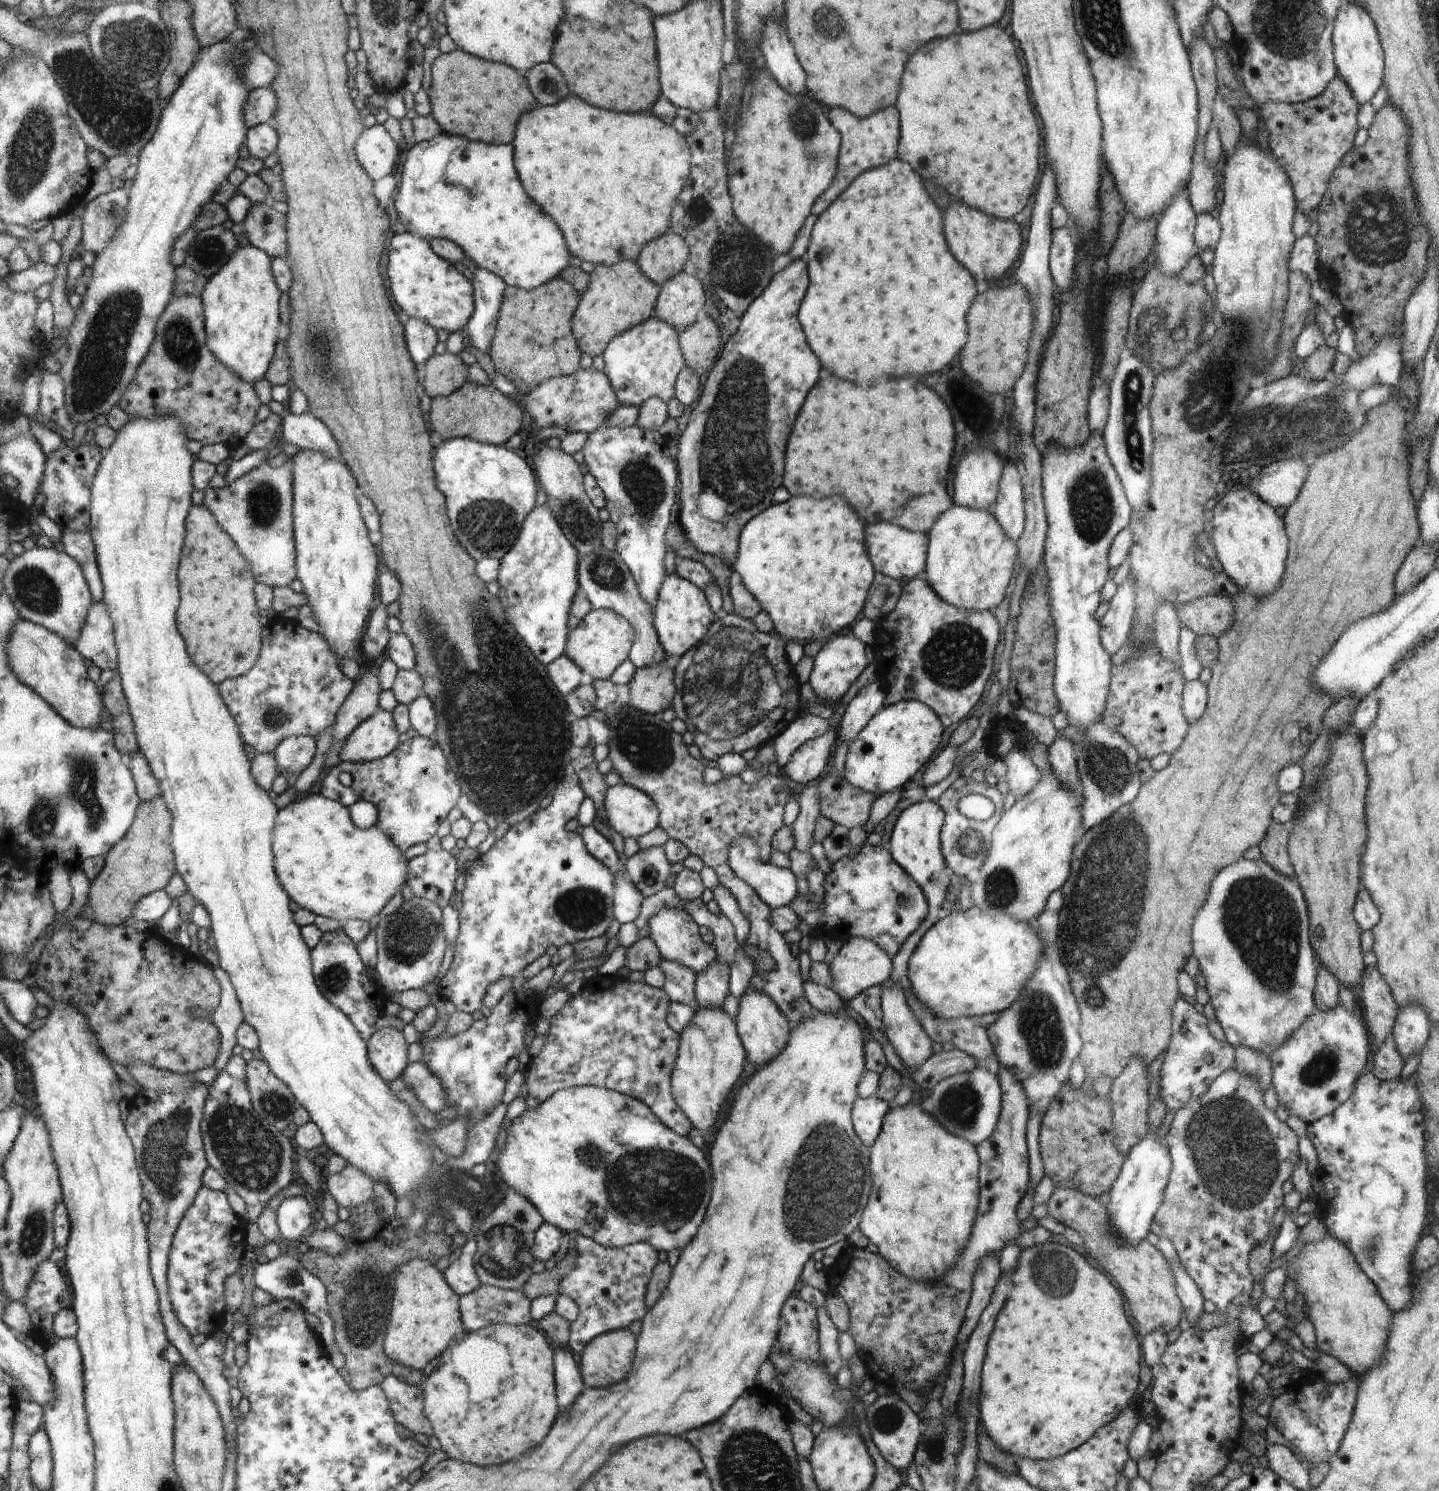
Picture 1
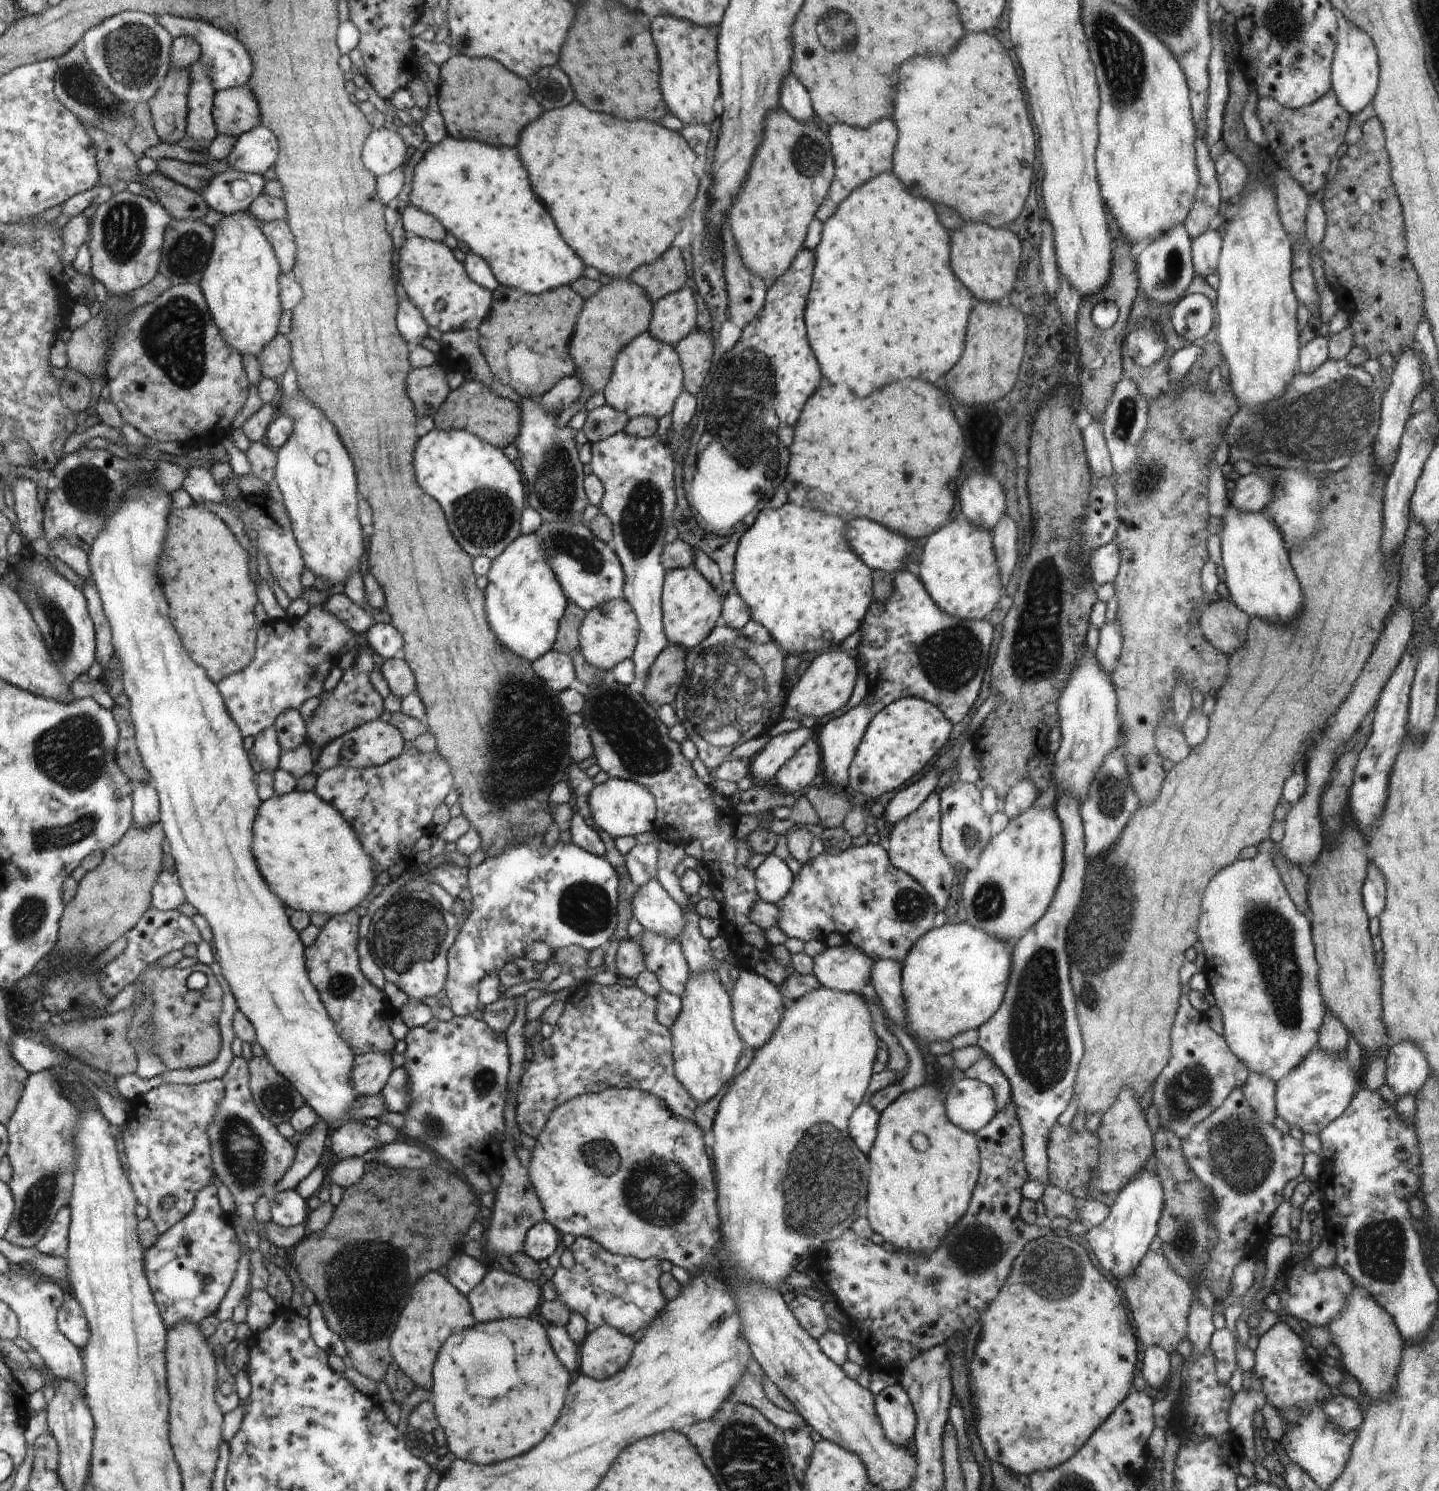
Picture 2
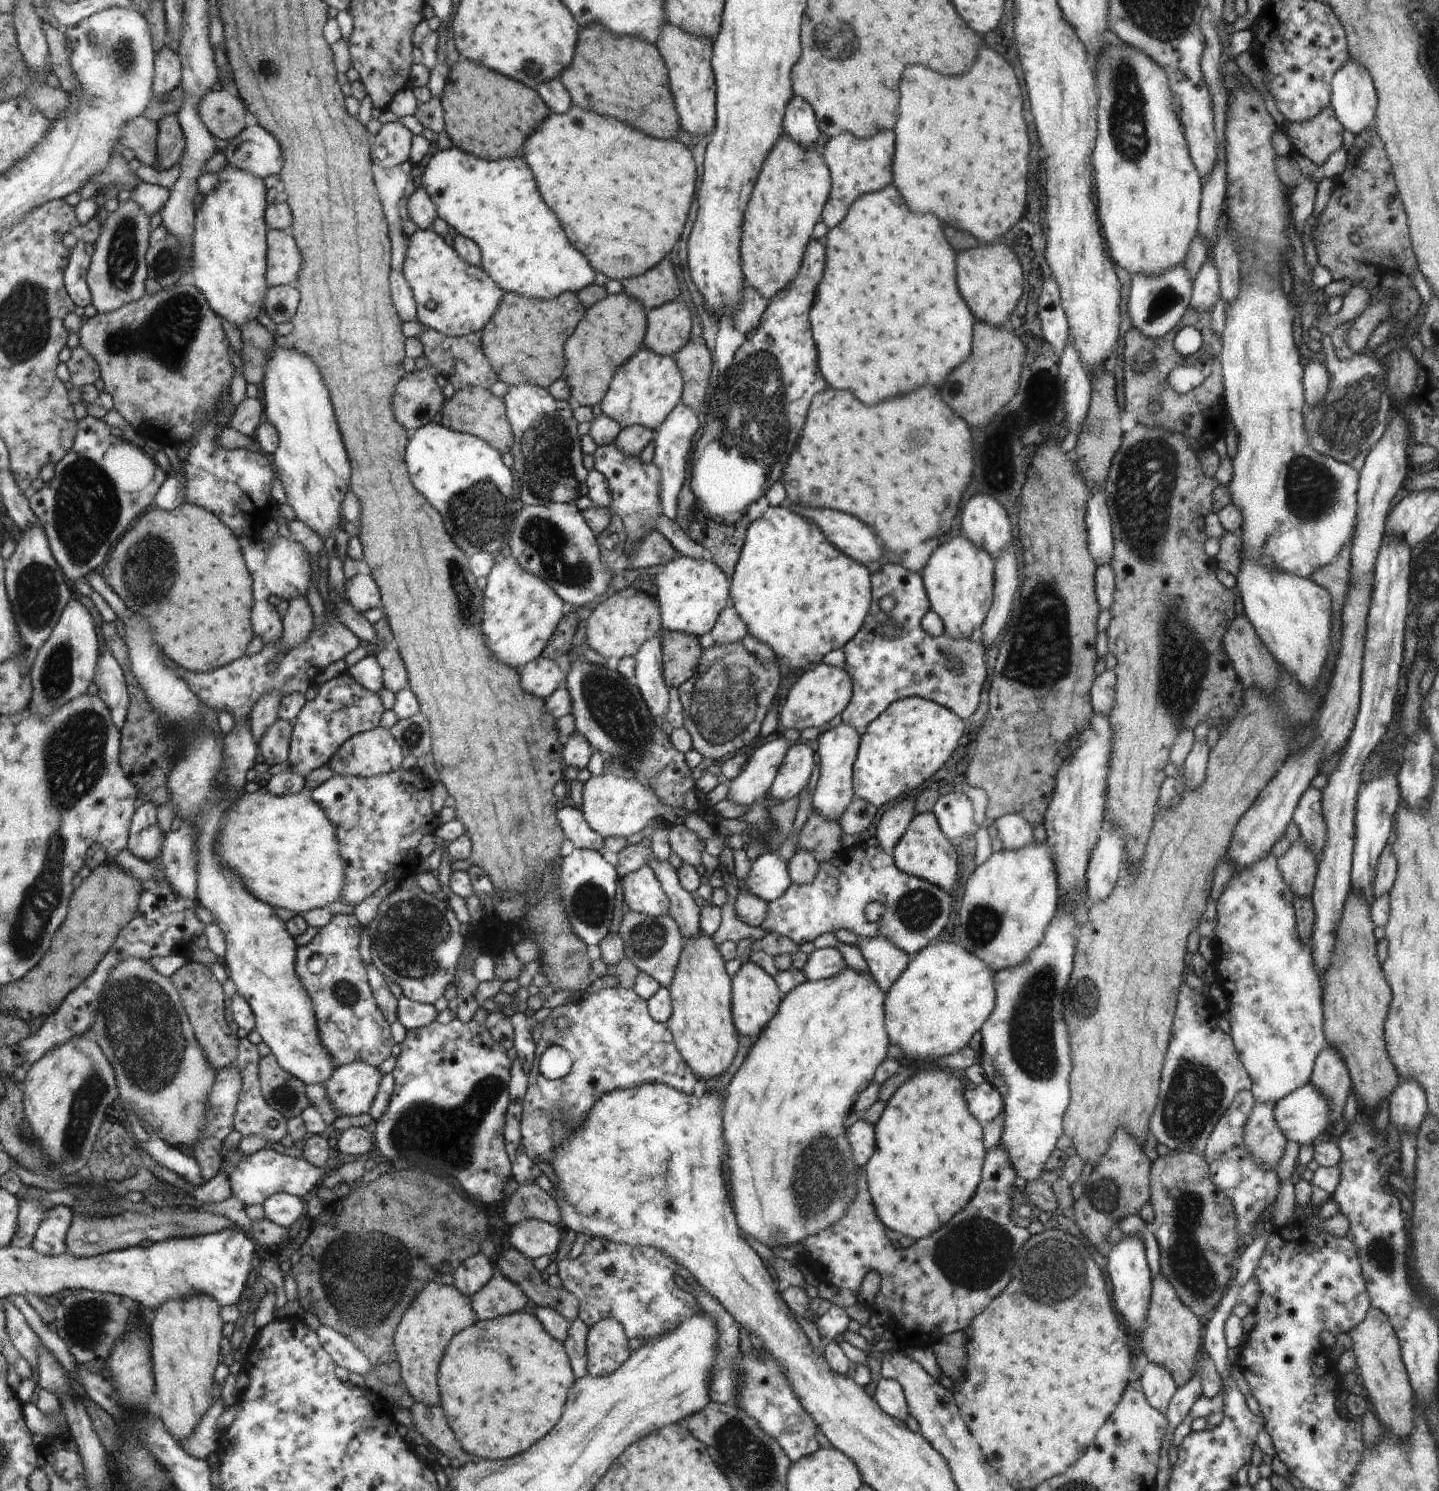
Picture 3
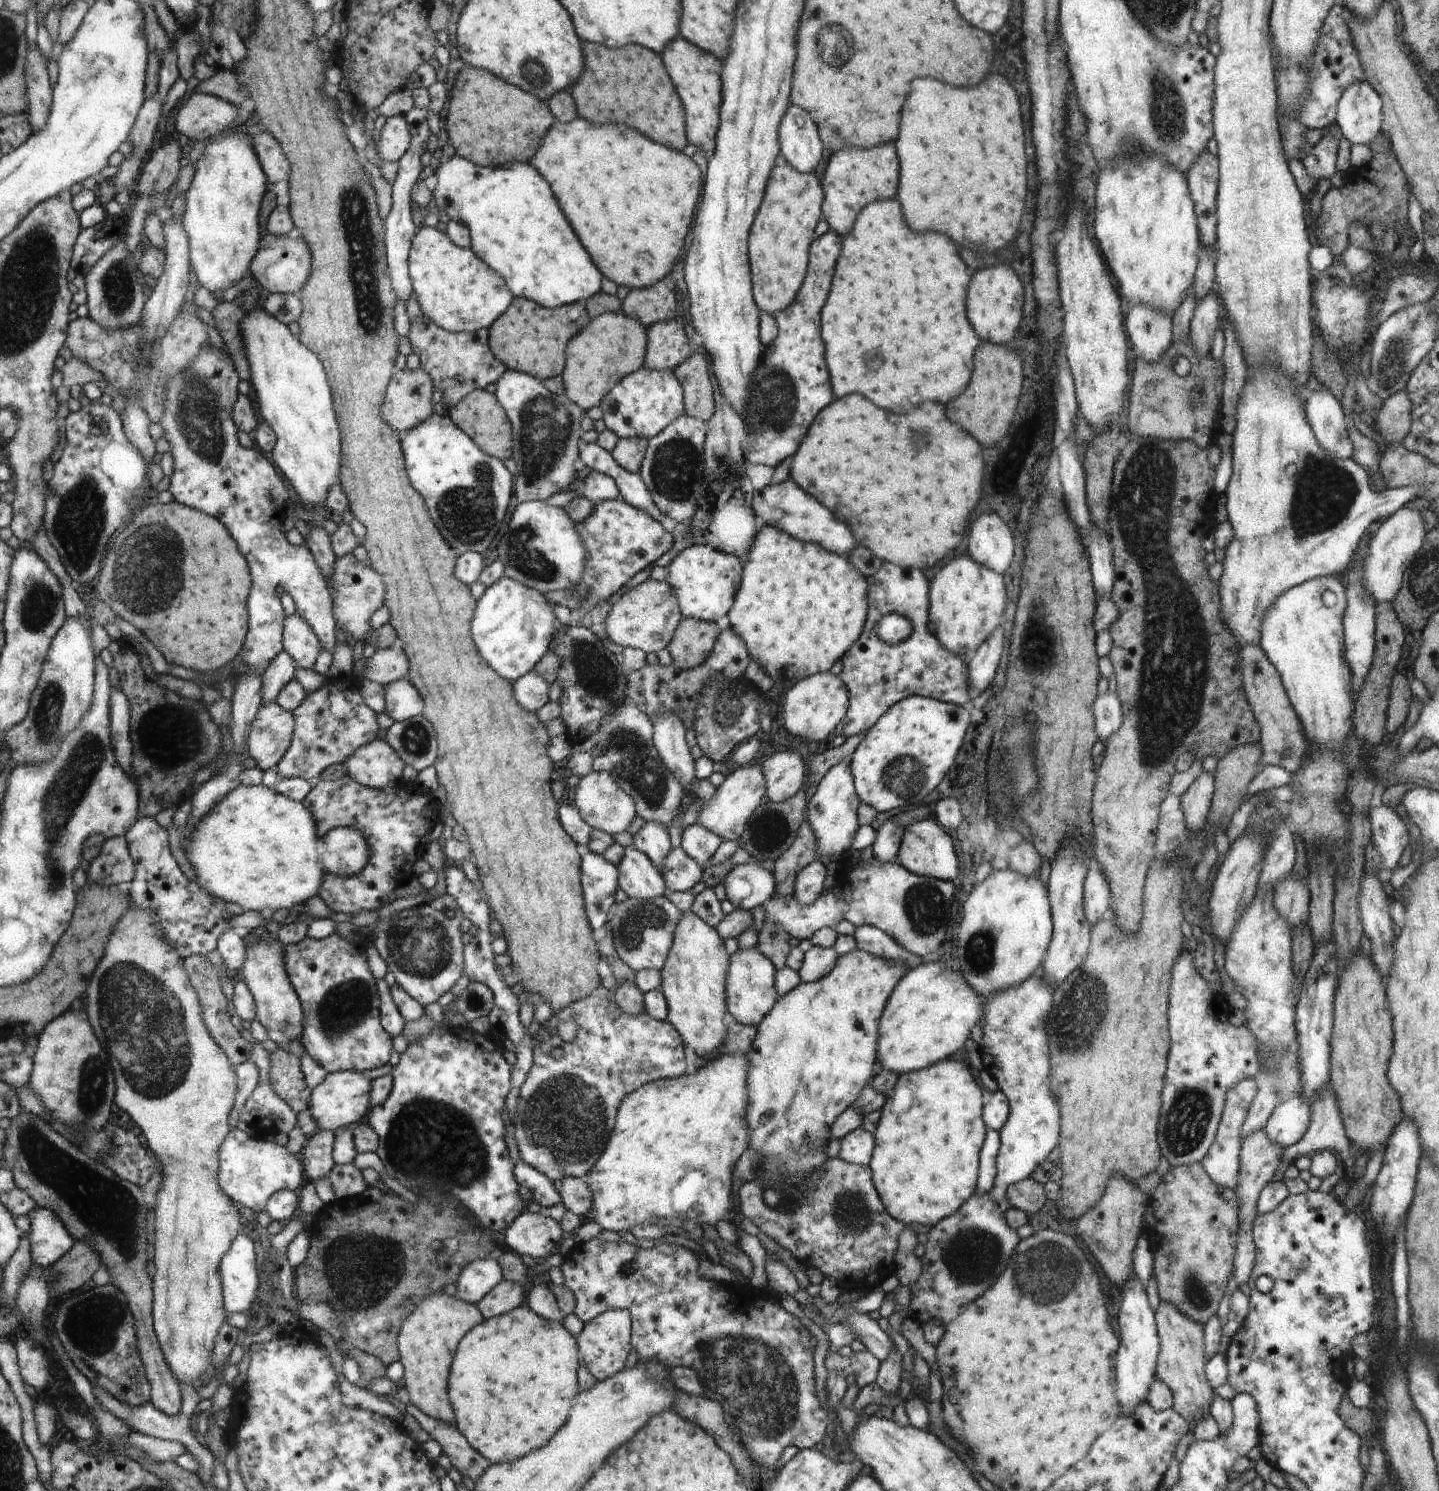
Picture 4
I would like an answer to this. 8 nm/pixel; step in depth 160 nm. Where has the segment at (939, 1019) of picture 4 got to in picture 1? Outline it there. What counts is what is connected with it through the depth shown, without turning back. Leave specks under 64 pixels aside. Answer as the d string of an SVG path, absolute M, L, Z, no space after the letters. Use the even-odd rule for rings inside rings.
M956 909L951 911L945 918L936 922L936 924L933 924L924 933L924 936L922 936L918 946L909 959L905 979L910 981L912 992L916 995L916 998L919 999L921 1003L924 1003L926 1008L929 1008L930 1012L933 1012L935 1017L943 1019L959 1019L964 1017L979 1018L983 1014L988 1014L989 1012L998 1014L1002 1013L1003 1010L1010 1008L1012 1001L1018 998L1019 992L1023 989L1023 986L1028 984L1028 977L1031 977L1031 974L1037 971L1037 966L1041 963L1042 957L1045 957L1045 943L1039 936L1035 920L1021 921L1020 919L1015 919L1013 916L1007 914L987 915L983 912L976 911L965 913Z

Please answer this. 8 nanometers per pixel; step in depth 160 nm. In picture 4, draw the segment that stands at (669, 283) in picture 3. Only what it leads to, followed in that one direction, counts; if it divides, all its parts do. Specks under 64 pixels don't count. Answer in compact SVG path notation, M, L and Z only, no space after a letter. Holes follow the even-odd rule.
M659 282L648 288L631 289L622 301L620 310L650 327L676 318L676 308L676 294L664 282Z

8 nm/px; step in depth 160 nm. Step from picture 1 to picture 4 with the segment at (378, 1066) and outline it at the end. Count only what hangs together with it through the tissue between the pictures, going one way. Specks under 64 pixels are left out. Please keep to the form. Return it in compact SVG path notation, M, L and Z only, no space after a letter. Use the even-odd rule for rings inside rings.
M354 1070L328 1073L323 1077L323 1082L311 1090L309 1110L318 1128L334 1132L338 1128L346 1128L362 1121L364 1116L370 1113L372 1080L363 1073Z

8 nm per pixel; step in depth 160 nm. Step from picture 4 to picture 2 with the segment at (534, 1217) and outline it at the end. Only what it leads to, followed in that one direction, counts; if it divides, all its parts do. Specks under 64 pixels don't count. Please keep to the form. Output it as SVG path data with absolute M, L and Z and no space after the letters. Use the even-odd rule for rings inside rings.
M543 1221L534 1224L528 1230L523 1251L539 1263L548 1260L556 1252L560 1239L561 1235L556 1228L547 1221Z

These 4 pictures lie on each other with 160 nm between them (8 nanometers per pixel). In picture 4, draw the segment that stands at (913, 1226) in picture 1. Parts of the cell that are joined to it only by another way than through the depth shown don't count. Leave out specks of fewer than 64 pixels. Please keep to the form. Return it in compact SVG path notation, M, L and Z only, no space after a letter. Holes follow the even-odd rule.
M944 1060L926 1069L900 1075L880 1110L871 1158L876 1190L888 1212L908 1225L934 1226L954 1214L972 1195L978 1184L978 1154L986 1134L982 1092L960 1060Z

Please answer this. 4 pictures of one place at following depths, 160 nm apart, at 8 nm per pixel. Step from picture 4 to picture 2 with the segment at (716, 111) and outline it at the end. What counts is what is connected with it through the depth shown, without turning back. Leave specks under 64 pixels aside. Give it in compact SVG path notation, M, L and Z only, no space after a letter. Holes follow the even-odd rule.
M656 16L652 22L652 34L656 34L656 46L660 46L660 70L663 70L660 78L660 86L664 94L664 102L667 109L684 124L712 124L716 118L714 114L714 102L720 94L718 82L718 58L719 58L719 26L700 26L676 16Z

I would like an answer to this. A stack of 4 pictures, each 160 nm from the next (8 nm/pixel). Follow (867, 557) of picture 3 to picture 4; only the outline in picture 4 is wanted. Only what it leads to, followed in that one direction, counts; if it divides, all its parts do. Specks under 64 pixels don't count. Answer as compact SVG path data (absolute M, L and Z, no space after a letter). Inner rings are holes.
M792 479L784 482L766 485L764 488L755 490L752 506L756 516L760 516L770 526L787 532L795 539L802 542L809 542L824 547L827 551L847 556L850 548L854 548L856 540L850 532L850 528L836 520L834 514L830 514L822 504L816 502L814 496L800 488Z

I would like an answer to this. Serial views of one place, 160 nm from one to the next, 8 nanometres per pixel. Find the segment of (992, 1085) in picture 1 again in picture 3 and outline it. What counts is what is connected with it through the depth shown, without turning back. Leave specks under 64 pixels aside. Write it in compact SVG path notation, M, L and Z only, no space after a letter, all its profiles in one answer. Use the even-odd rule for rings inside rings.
M987 1081L969 1090L968 1110L983 1125L992 1121L996 1114L1003 1112L1002 1096Z

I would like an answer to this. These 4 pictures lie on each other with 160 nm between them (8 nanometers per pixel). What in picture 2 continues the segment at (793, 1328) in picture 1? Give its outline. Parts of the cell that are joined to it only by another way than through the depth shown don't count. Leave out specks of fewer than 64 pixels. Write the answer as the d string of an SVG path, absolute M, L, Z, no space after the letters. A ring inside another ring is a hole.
M793 1289L785 1292L784 1302L788 1304L800 1327L806 1330L812 1339L818 1341L828 1329L827 1315L823 1310L824 1303L818 1299L808 1298Z

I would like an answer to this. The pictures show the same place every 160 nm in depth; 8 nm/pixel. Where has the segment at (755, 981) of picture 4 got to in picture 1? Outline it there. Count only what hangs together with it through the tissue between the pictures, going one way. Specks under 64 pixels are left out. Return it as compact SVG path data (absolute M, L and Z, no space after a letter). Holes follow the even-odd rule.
M749 986L739 998L736 1022L739 1026L740 1038L743 1038L744 1046L747 1048L747 1060L757 1068L778 1057L790 1036L790 1022L787 1016L770 995L759 991L758 988Z

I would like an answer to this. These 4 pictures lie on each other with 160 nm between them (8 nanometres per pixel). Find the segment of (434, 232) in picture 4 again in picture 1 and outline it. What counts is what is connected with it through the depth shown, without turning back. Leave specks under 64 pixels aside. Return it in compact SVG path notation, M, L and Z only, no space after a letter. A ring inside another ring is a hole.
M410 231L397 233L389 242L388 276L392 282L392 298L406 310L409 317L418 317L436 330L449 333L464 330L475 312L475 298L472 298L472 284L446 259L431 249L430 242Z

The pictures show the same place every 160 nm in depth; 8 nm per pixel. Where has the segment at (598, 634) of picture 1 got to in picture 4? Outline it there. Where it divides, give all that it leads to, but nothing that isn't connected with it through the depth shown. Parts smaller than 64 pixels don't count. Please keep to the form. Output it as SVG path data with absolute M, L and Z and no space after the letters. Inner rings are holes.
M648 579L622 594L622 598L612 601L609 615L606 616L606 634L620 648L634 648L648 654L667 648L684 614L679 600L668 581Z

